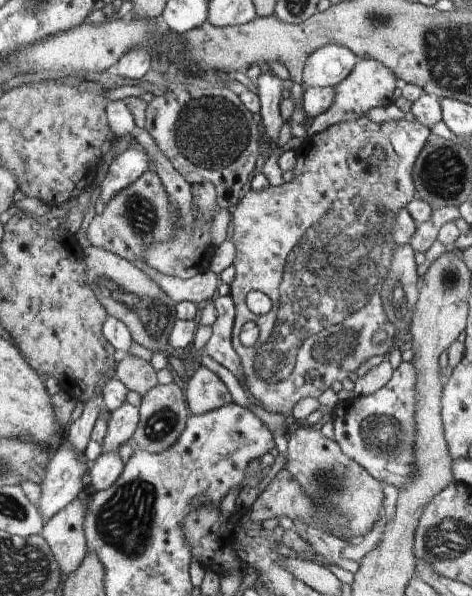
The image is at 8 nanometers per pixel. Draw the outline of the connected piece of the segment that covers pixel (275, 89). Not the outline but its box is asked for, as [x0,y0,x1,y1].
[255,72,287,142]

